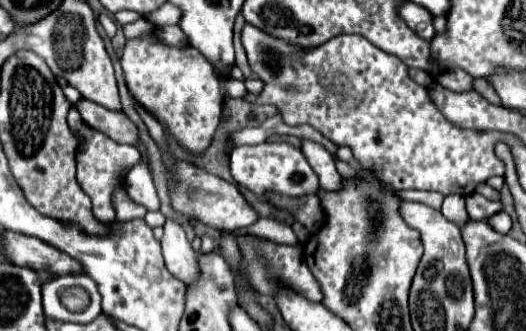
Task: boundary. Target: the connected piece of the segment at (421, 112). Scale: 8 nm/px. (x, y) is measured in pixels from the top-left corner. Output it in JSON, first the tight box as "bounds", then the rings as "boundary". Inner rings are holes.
{"bounds":[242,23,504,197],"boundary":[[[246,23],[242,29],[242,43],[248,53],[252,71],[266,83],[264,91],[254,95],[252,103],[276,105],[282,111],[284,123],[310,123],[336,145],[350,147],[360,167],[378,179],[382,187],[394,191],[424,189],[440,191],[444,195],[456,193],[468,197],[480,183],[486,183],[488,177],[504,175],[504,163],[494,153],[494,133],[464,131],[446,121],[430,101],[426,87],[414,83],[408,77],[408,67],[398,57],[374,47],[362,35],[338,35],[320,47],[300,49],[288,45],[282,39],[274,39],[258,27]]]}

